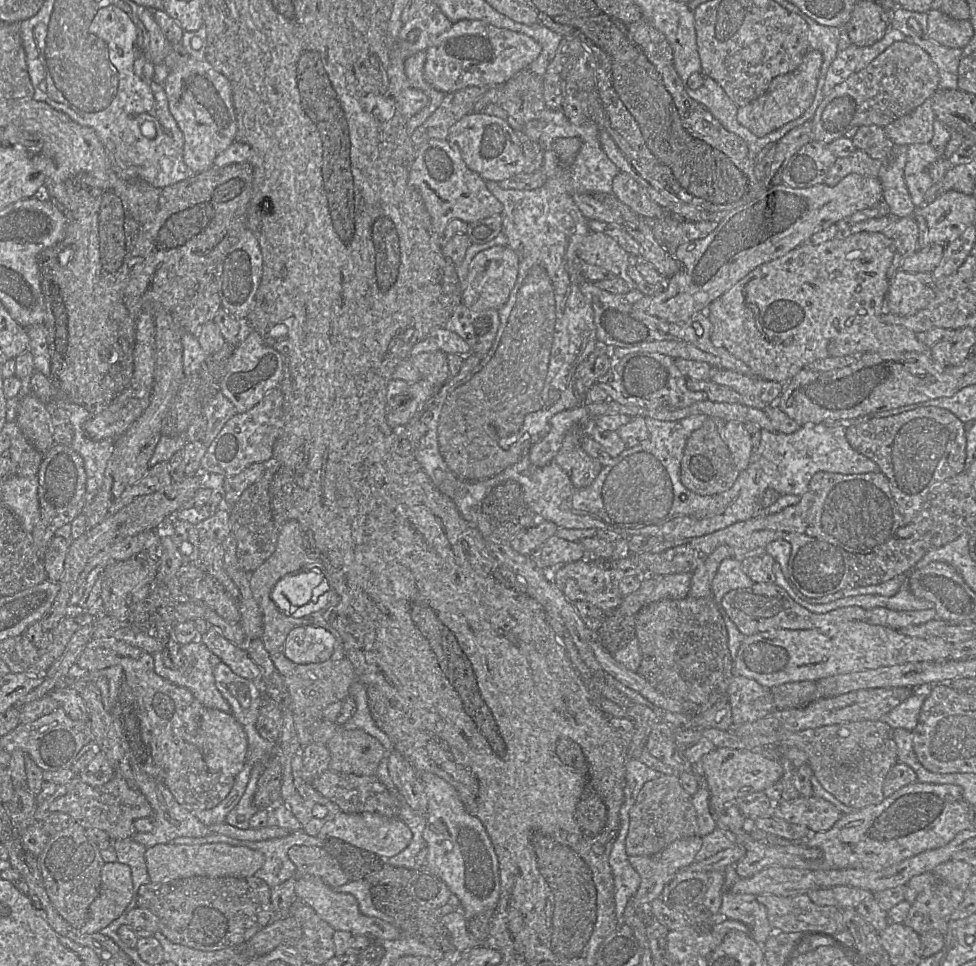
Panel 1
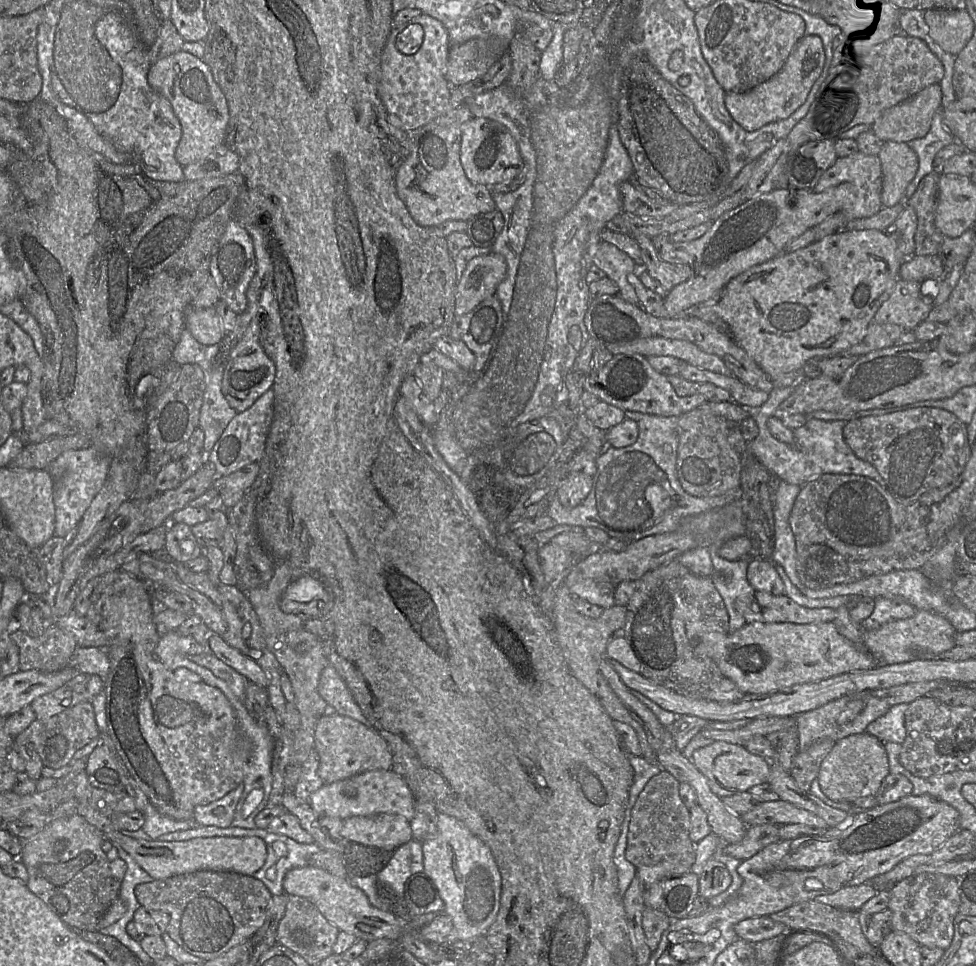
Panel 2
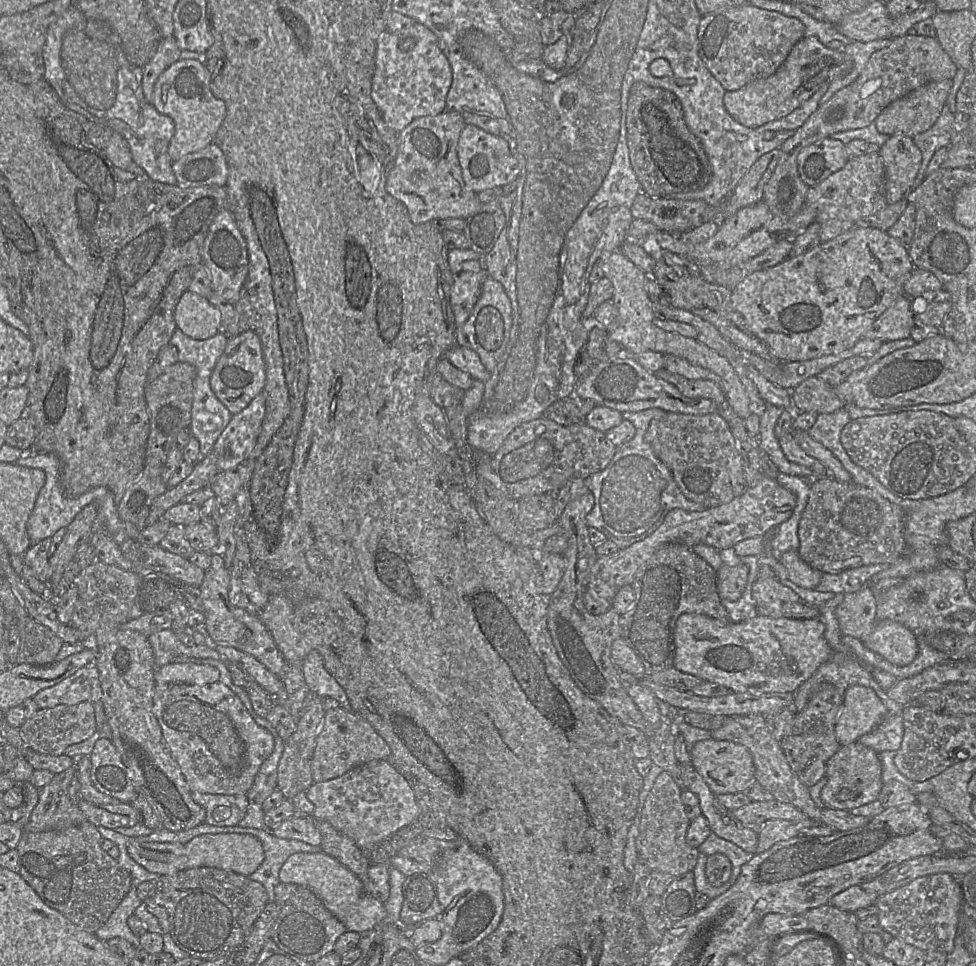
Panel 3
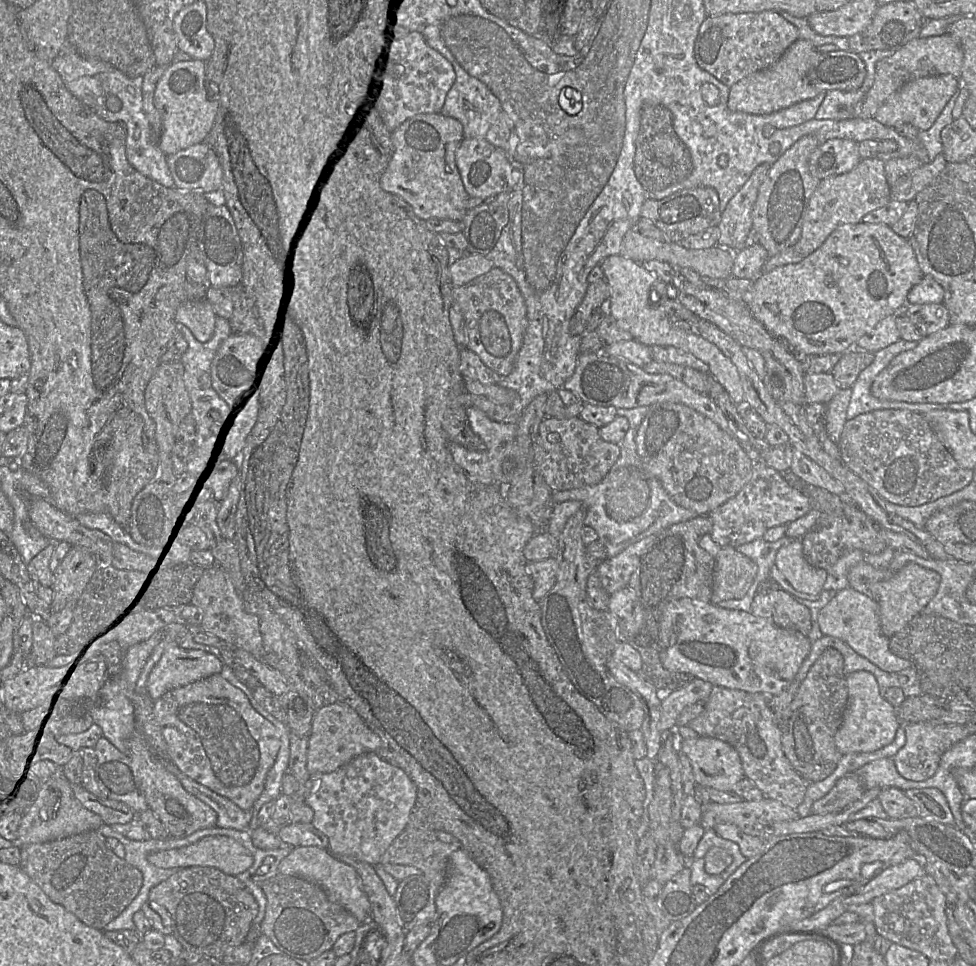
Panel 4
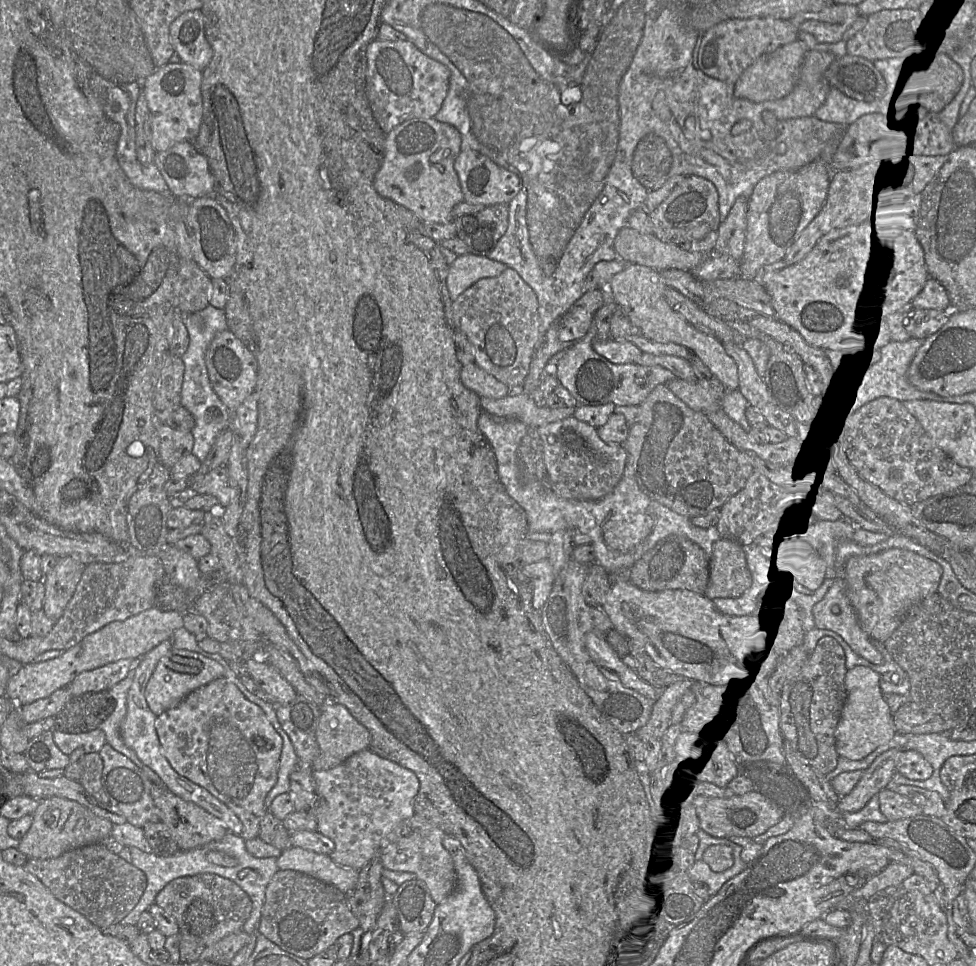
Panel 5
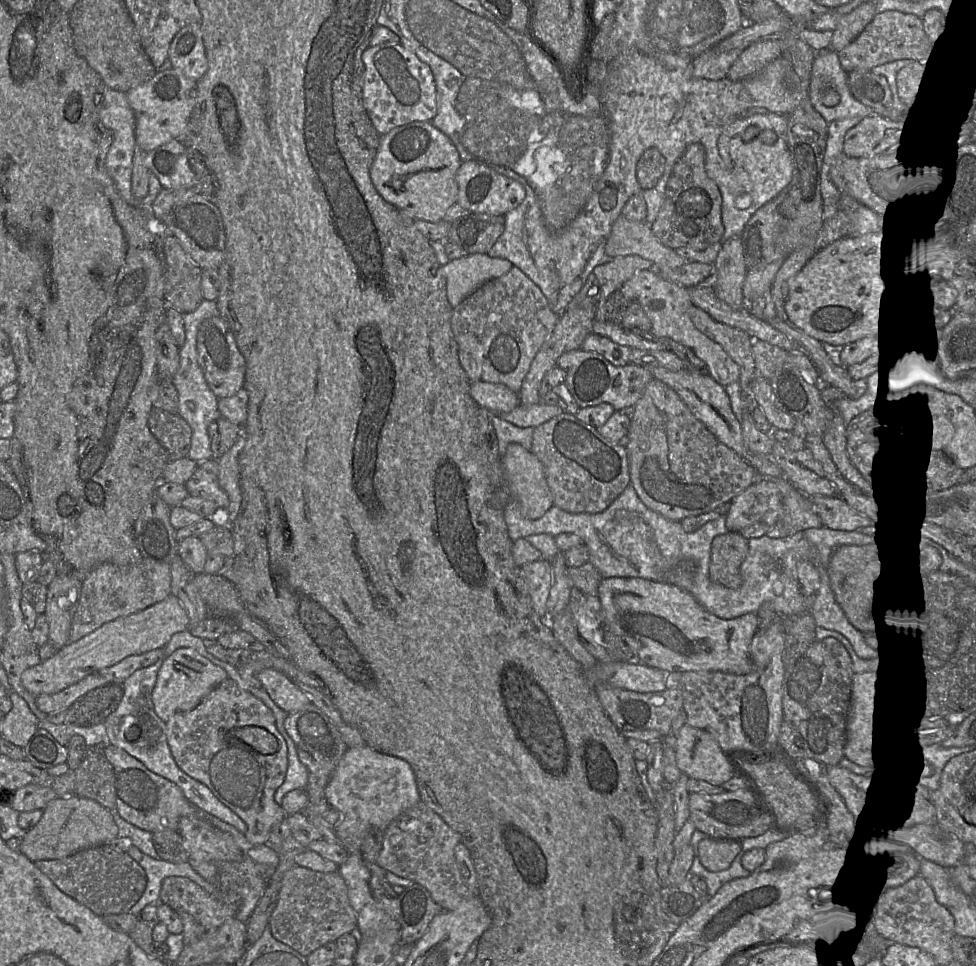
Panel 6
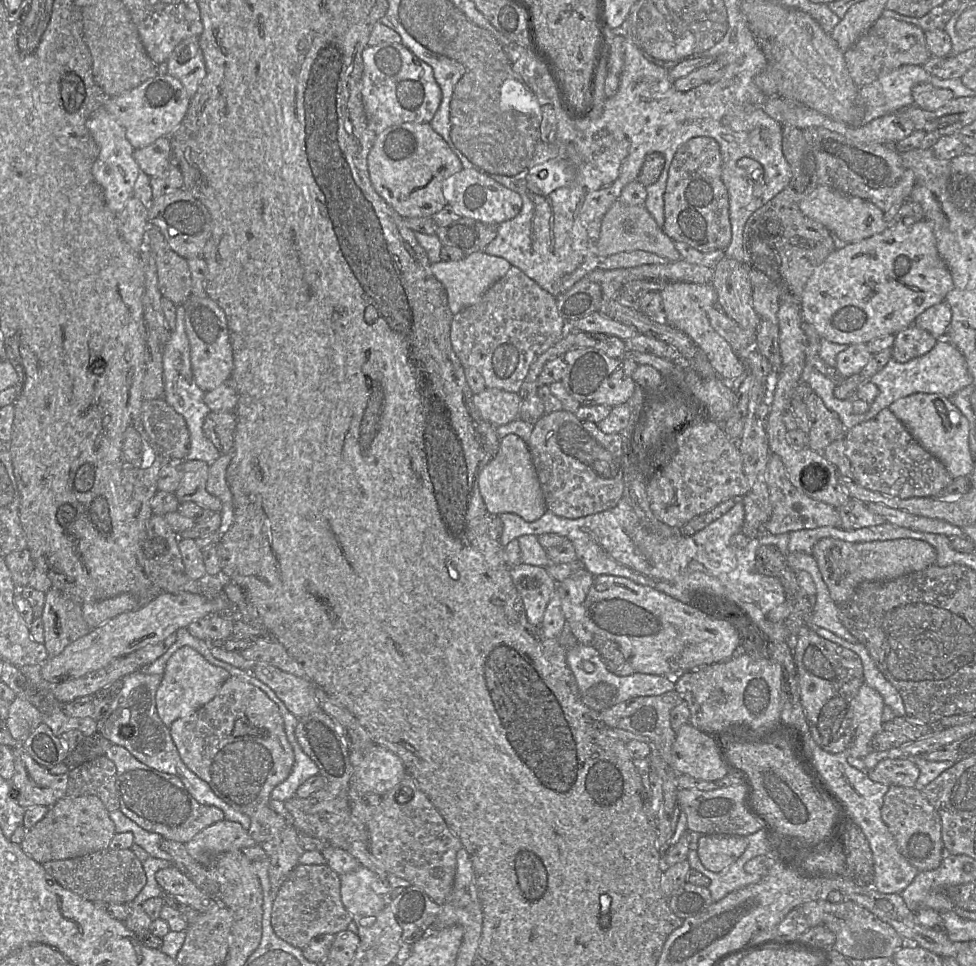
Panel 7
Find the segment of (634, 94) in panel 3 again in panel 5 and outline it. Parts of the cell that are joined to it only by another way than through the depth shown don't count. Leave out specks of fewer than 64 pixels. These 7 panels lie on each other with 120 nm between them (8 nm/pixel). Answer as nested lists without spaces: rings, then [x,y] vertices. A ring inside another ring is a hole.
[[[650,133],[636,146],[632,170],[636,179],[648,189],[659,189],[668,179],[673,157],[666,141],[659,135]]]

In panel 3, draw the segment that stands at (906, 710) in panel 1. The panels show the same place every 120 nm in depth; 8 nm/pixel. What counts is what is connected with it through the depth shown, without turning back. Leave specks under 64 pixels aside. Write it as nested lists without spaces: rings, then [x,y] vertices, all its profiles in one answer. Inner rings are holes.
[[[884,714],[880,723],[871,732],[861,736],[858,742],[878,754],[883,751],[897,752],[901,747],[903,735],[902,715]]]

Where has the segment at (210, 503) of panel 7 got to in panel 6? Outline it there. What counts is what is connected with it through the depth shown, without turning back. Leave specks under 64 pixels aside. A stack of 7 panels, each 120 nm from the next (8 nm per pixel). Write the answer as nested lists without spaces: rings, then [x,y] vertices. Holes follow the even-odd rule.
[[[209,459],[198,463],[194,474],[185,484],[188,494],[213,501],[219,508],[227,508],[229,498],[219,485],[218,474],[217,460]]]

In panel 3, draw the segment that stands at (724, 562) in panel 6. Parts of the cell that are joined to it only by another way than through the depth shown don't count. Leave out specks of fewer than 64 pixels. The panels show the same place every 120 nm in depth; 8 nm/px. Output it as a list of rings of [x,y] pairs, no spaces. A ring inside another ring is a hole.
[[[722,564],[716,571],[716,586],[720,599],[737,601],[746,588],[748,574],[749,567],[745,564]]]

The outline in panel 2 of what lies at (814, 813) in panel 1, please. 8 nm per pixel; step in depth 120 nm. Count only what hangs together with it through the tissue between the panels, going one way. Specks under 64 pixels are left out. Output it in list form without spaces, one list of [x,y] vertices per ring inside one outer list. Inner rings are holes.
[[[780,799],[757,803],[750,811],[743,814],[740,819],[748,827],[763,824],[777,826],[801,824],[818,829],[830,828],[818,816]]]

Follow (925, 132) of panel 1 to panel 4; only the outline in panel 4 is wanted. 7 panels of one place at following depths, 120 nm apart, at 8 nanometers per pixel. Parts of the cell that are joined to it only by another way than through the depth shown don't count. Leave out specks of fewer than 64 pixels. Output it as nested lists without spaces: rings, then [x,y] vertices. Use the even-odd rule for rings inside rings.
[[[951,74],[910,80],[879,107],[874,119],[888,127],[909,123],[918,130],[925,131],[933,125],[948,100],[957,91],[959,91],[959,79]]]

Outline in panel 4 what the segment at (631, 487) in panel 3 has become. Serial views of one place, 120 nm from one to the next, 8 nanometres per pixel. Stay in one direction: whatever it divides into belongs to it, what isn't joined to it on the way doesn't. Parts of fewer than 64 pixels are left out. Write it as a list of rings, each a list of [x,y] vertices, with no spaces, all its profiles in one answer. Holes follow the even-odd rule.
[[[649,406],[617,409],[618,416],[628,419],[630,428],[620,443],[619,458],[600,483],[552,492],[554,505],[568,500],[578,500],[583,503],[586,509],[584,523],[597,532],[598,541],[604,545],[608,558],[616,556],[629,545],[650,535],[698,516],[694,511],[678,505],[666,492],[661,482],[644,469],[637,453],[635,438],[648,410]]]

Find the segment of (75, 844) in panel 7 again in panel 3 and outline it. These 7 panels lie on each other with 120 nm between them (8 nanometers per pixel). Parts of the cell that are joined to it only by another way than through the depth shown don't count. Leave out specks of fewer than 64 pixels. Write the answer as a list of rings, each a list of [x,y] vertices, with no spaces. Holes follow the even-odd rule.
[[[77,760],[69,769],[56,774],[48,785],[40,789],[38,804],[23,831],[60,831],[78,826],[87,820],[79,806],[72,803],[69,797],[69,787],[74,776],[78,777]]]

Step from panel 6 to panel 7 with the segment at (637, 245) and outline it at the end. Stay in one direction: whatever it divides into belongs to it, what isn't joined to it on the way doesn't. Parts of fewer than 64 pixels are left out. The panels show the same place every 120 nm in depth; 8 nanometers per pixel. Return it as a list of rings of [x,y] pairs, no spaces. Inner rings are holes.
[[[619,199],[612,205],[602,220],[598,255],[600,258],[608,258],[618,253],[637,250],[657,254],[667,258],[670,262],[681,259],[680,253],[674,246],[674,241],[656,223],[645,204],[631,206]]]

